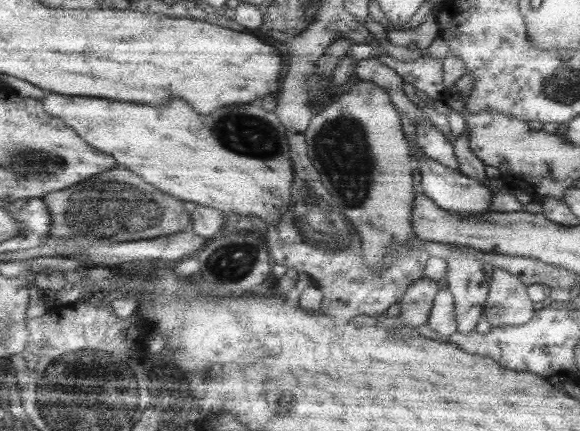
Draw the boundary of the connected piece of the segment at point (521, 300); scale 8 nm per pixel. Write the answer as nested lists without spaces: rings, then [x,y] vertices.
[[[491,268],[490,292],[483,304],[482,317],[491,327],[519,326],[527,322],[534,313],[532,302],[526,295],[526,286],[515,276],[503,272],[500,268]]]

